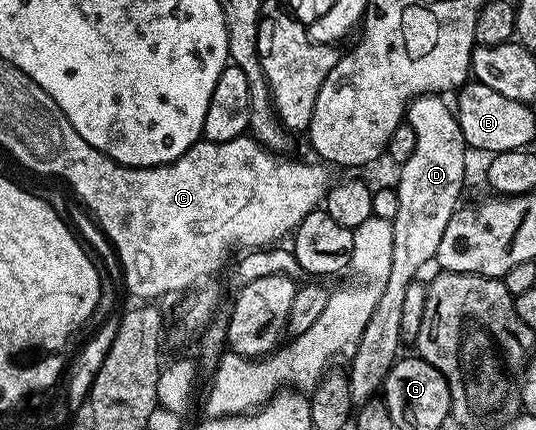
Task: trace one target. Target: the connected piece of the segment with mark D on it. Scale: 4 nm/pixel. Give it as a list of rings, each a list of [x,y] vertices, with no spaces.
[[[420,94],[409,104],[407,124],[415,128],[415,152],[400,163],[401,175],[395,183],[399,212],[392,220],[391,273],[383,296],[379,296],[379,304],[375,304],[375,312],[371,312],[371,320],[367,320],[367,328],[363,328],[363,336],[348,359],[349,387],[357,404],[369,401],[384,387],[385,377],[402,353],[400,328],[403,294],[411,281],[419,276],[419,268],[436,259],[444,229],[462,201],[467,147],[454,107],[450,103],[448,106],[445,101],[444,97],[436,94]]]

